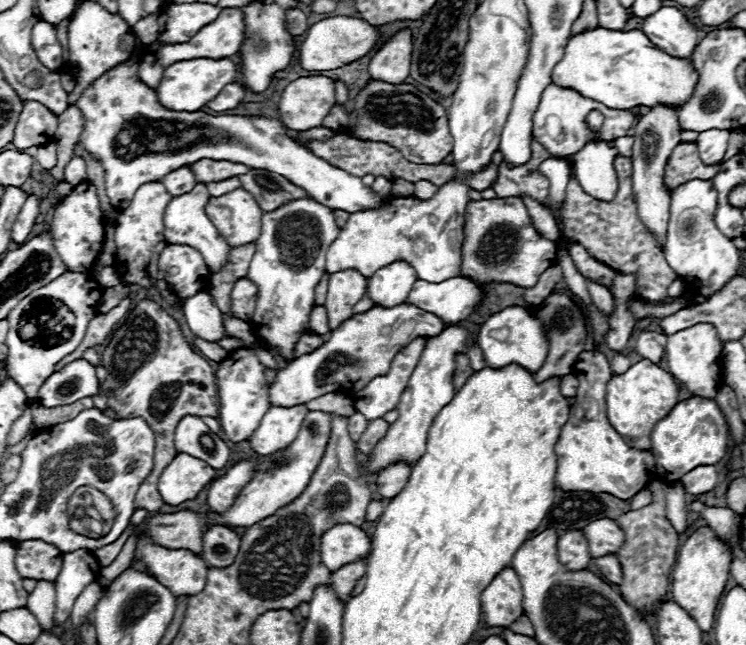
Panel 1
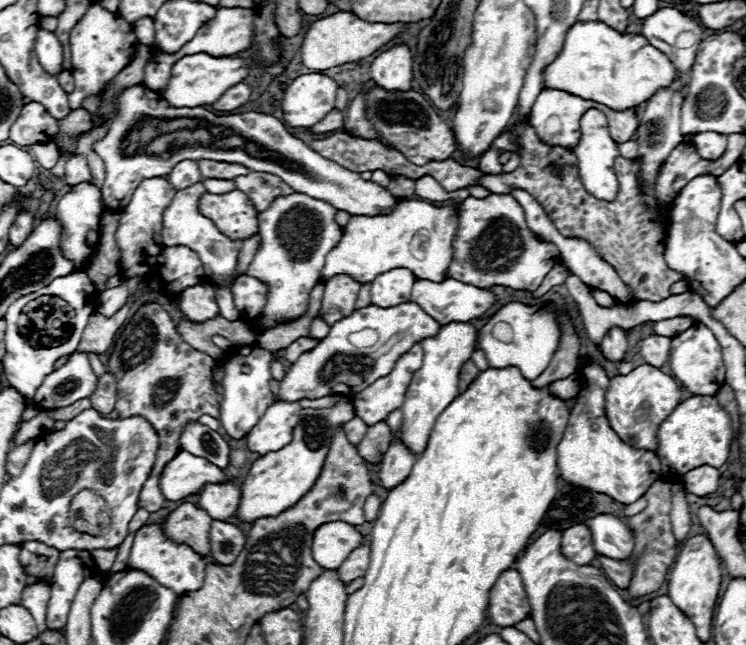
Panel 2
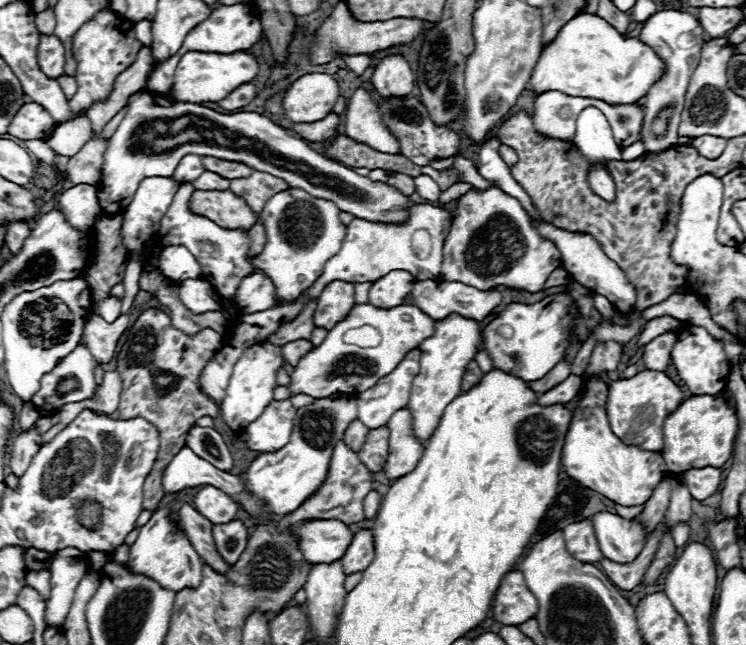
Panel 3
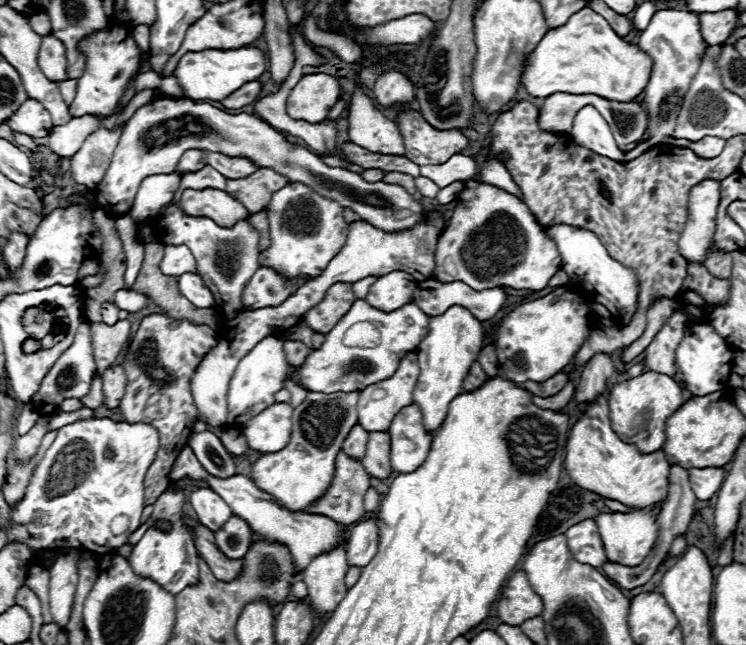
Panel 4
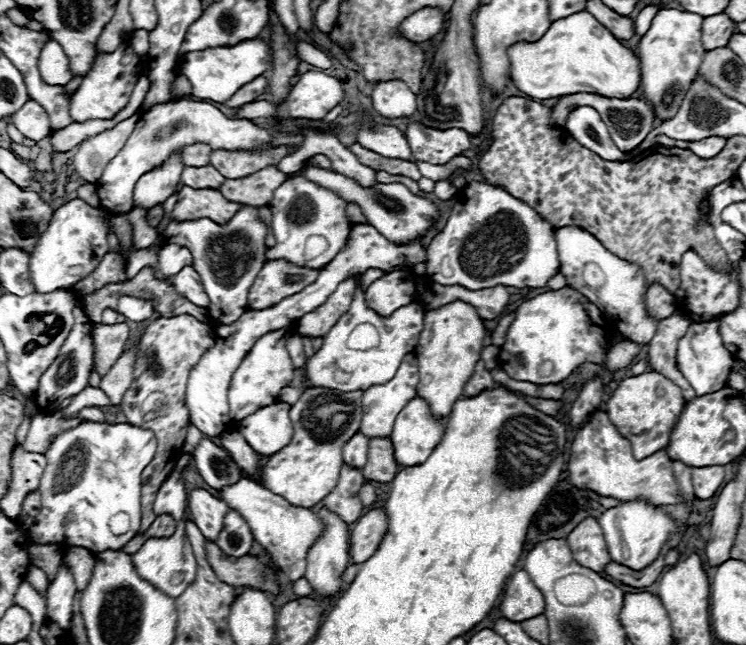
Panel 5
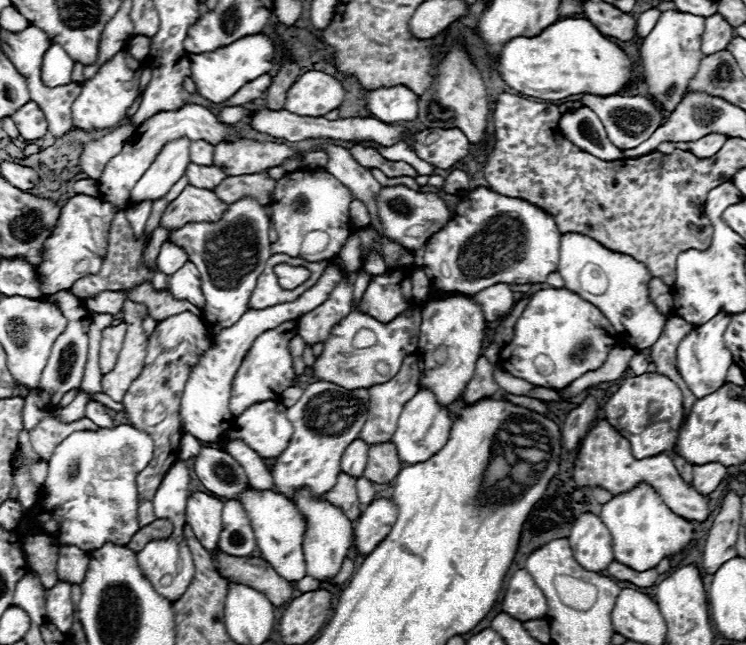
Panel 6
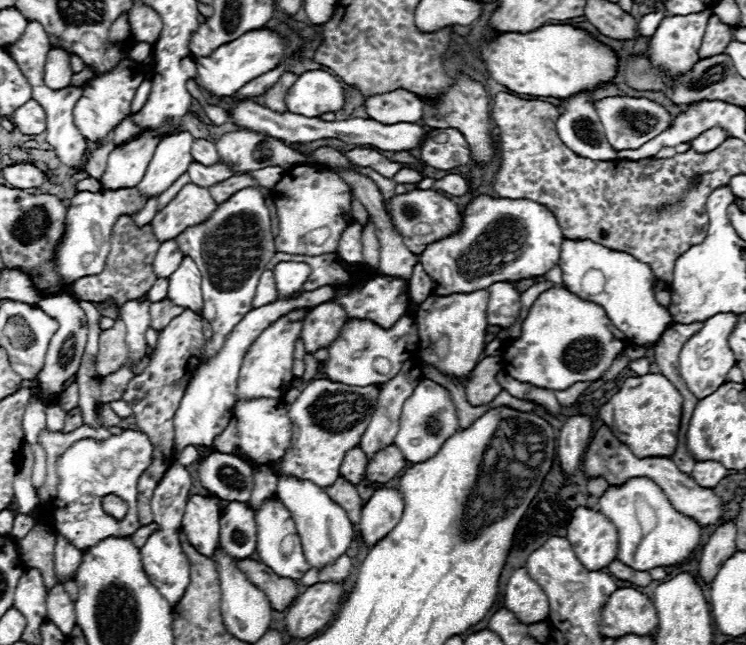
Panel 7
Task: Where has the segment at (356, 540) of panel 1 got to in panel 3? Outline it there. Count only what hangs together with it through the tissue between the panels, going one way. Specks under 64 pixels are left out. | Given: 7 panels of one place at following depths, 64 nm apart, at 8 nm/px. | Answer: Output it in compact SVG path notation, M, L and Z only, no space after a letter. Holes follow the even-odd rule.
M340 520L306 522L296 528L296 534L300 536L300 548L306 560L312 564L330 564L340 560L354 538L350 526Z

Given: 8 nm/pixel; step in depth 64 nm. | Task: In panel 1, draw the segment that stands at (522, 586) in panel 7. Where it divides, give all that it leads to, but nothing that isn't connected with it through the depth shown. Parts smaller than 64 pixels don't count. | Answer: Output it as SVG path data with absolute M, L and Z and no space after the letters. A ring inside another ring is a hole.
M512 568L494 576L480 596L482 614L488 626L510 626L522 616L522 586Z

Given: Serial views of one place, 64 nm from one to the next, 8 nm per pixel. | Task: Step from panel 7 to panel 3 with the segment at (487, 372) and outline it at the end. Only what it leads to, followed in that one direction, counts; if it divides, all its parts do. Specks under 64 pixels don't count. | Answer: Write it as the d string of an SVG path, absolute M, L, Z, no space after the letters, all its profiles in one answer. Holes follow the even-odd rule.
M472 360L468 366L466 366L466 372L464 372L464 376L462 376L462 390L466 392L466 390L470 390L474 384L478 384L480 382L480 378L484 376L484 372L478 368L478 364Z

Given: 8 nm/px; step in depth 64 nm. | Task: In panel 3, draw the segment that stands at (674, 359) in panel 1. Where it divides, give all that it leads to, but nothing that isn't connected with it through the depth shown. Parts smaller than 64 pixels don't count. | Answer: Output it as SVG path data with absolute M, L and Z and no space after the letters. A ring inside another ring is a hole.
M690 324L680 332L680 336L672 348L672 366L678 372L680 380L686 384L686 388L696 396L718 394L726 388L728 364L726 364L726 354L724 354L722 342L712 338L712 334L702 326Z

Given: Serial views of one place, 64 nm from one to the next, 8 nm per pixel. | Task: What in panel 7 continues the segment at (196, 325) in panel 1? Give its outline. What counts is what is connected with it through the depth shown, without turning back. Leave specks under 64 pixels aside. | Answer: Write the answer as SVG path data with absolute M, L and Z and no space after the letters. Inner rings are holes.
M186 256L182 260L182 264L178 266L178 270L168 278L170 286L168 286L168 298L178 304L178 306L186 306L194 312L200 312L204 308L204 300L202 300L202 278L200 272L196 268L196 264Z

